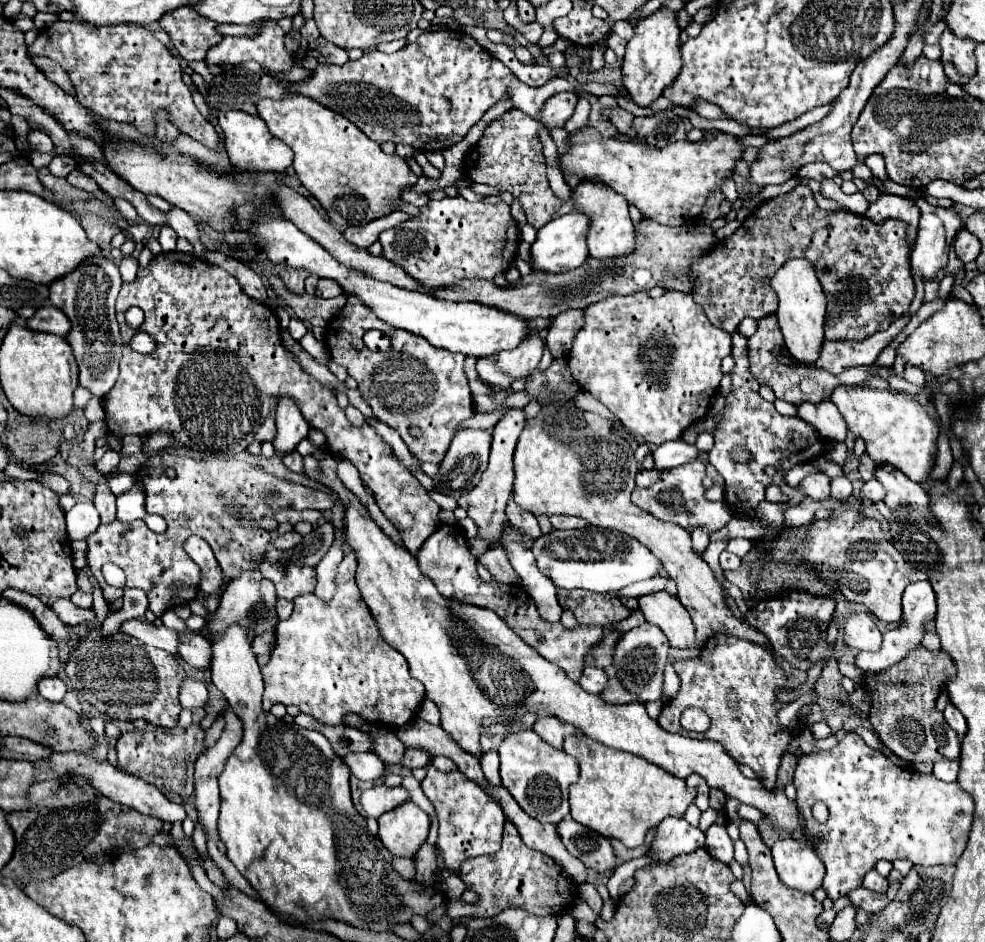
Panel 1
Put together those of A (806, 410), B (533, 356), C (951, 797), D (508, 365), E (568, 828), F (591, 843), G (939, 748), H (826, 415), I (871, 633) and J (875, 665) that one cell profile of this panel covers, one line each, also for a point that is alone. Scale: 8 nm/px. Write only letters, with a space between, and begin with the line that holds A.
A H
B D
C
E F
G
I
J

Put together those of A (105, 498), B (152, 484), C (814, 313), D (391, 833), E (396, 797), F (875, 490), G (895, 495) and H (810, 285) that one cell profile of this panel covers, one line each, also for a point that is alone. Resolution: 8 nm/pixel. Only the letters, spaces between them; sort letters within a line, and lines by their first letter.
A
B
C H
D
E
F
G

